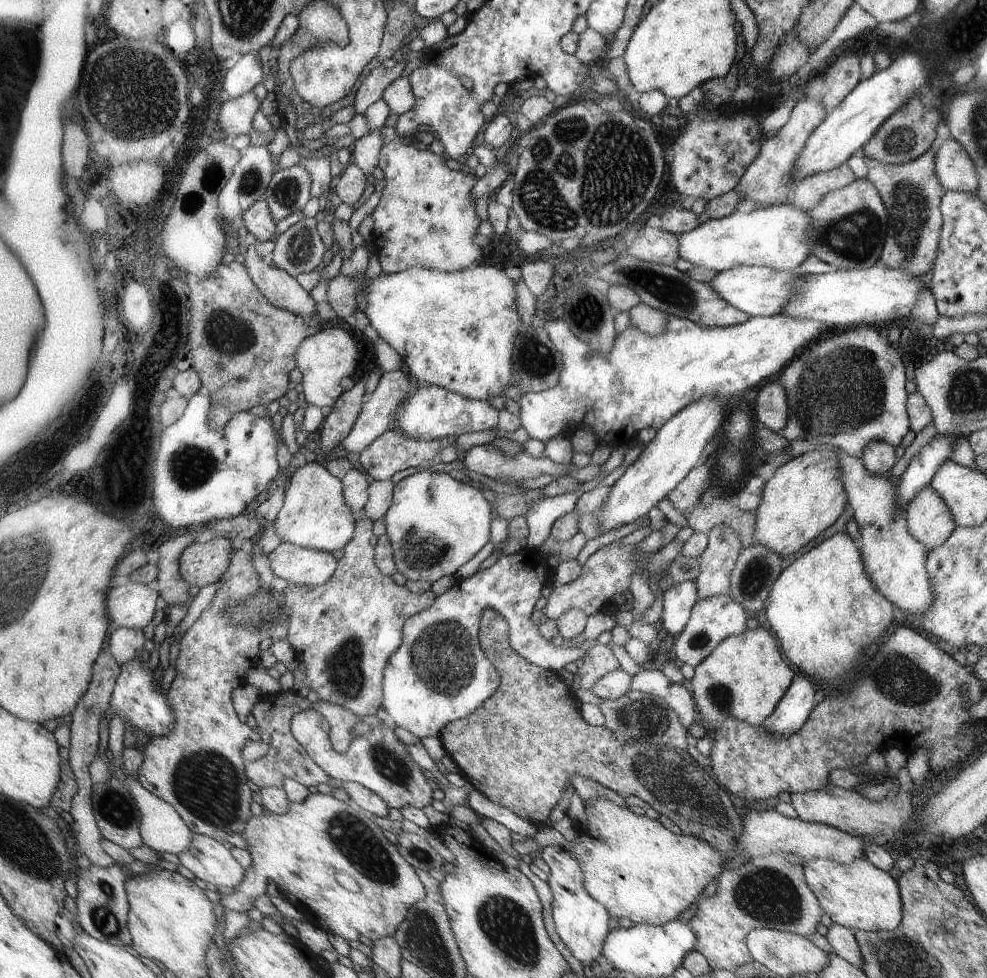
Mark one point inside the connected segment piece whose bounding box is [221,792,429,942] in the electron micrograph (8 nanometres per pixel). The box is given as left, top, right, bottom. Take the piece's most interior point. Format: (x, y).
(302, 852)

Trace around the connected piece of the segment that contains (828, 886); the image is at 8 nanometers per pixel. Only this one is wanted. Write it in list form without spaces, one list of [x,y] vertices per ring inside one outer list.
[[[821,858],[807,860],[803,864],[803,876],[807,886],[815,892],[815,898],[819,898],[823,906],[823,914],[827,914],[833,924],[855,930],[855,932],[857,930],[891,932],[899,928],[901,902],[903,902],[899,900],[899,886],[889,874],[875,868],[865,858],[853,860],[851,864],[837,864],[837,862],[821,860]]]

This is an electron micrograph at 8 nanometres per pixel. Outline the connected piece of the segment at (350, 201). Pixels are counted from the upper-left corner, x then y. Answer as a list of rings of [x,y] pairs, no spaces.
[[[349,162],[341,176],[335,182],[335,192],[347,206],[357,206],[361,202],[361,196],[367,188],[367,172],[359,168],[355,162]]]

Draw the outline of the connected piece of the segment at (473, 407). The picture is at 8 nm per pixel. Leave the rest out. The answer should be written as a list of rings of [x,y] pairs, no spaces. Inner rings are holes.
[[[429,386],[421,388],[407,404],[403,404],[403,408],[397,414],[397,428],[413,440],[447,440],[459,438],[463,434],[495,430],[499,428],[499,420],[501,412],[489,402],[475,402],[463,398],[461,394],[453,394],[445,388]]]

